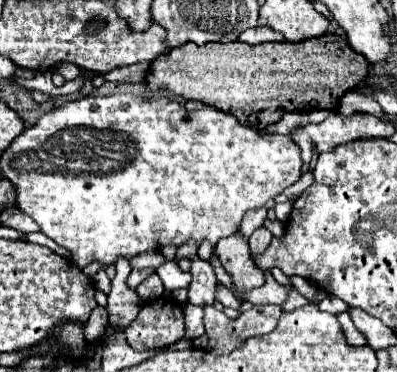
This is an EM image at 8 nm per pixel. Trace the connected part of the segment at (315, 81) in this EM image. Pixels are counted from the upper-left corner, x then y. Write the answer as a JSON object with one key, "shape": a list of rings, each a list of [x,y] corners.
{"shape":[[[324,34],[300,44],[266,42],[250,46],[244,42],[208,42],[206,46],[194,46],[188,42],[170,54],[158,56],[150,64],[146,84],[152,90],[166,88],[186,100],[200,100],[220,112],[234,114],[244,126],[264,130],[290,110],[334,110],[338,98],[366,76],[368,62],[348,46],[346,36]]]}

